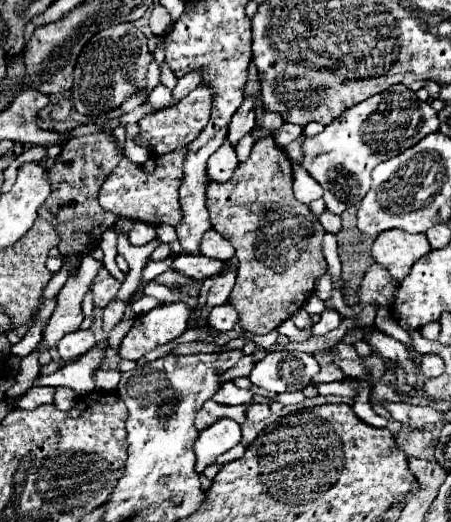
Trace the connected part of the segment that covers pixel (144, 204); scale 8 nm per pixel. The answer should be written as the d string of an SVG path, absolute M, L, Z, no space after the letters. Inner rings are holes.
M179 148L171 154L165 154L163 158L155 158L157 168L153 174L145 174L141 166L129 162L123 158L119 166L115 168L115 174L103 182L103 190L99 194L99 204L117 214L127 216L131 220L141 220L147 224L171 224L177 226L181 218L181 206L179 206L179 186L181 186L181 168L183 160L187 156L187 148Z

